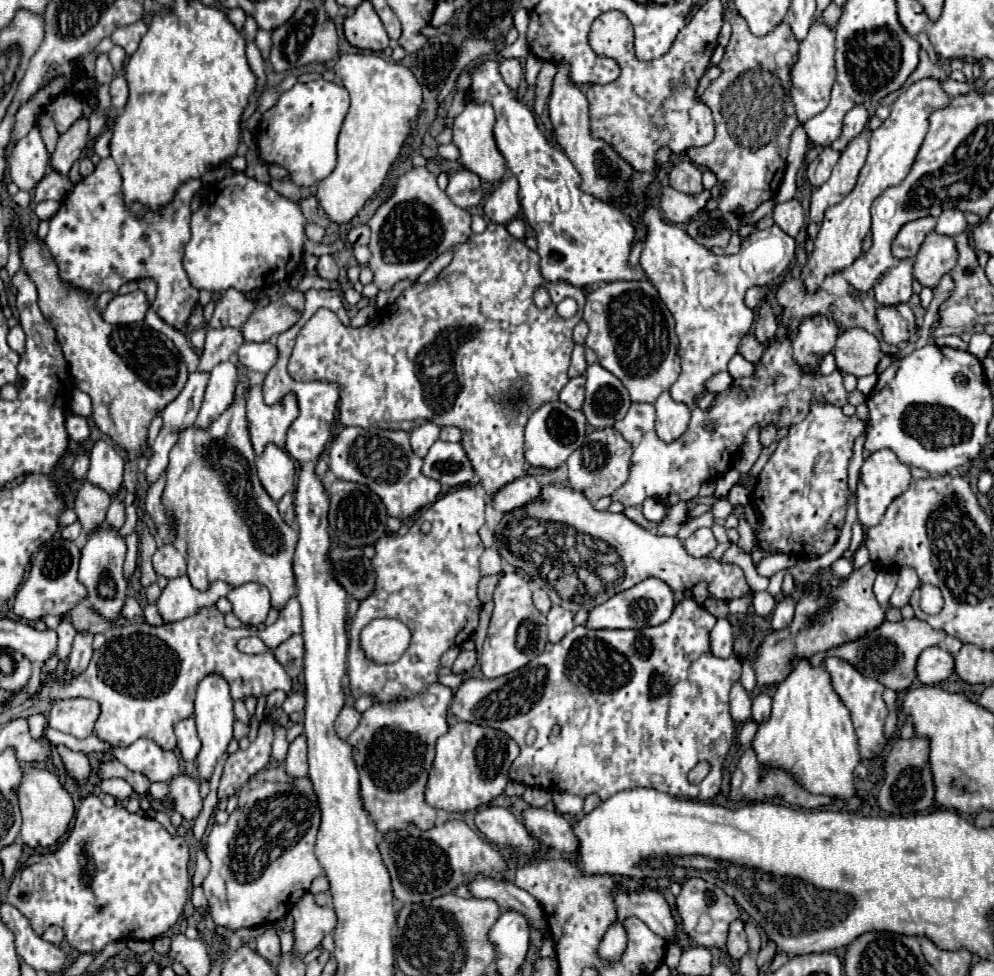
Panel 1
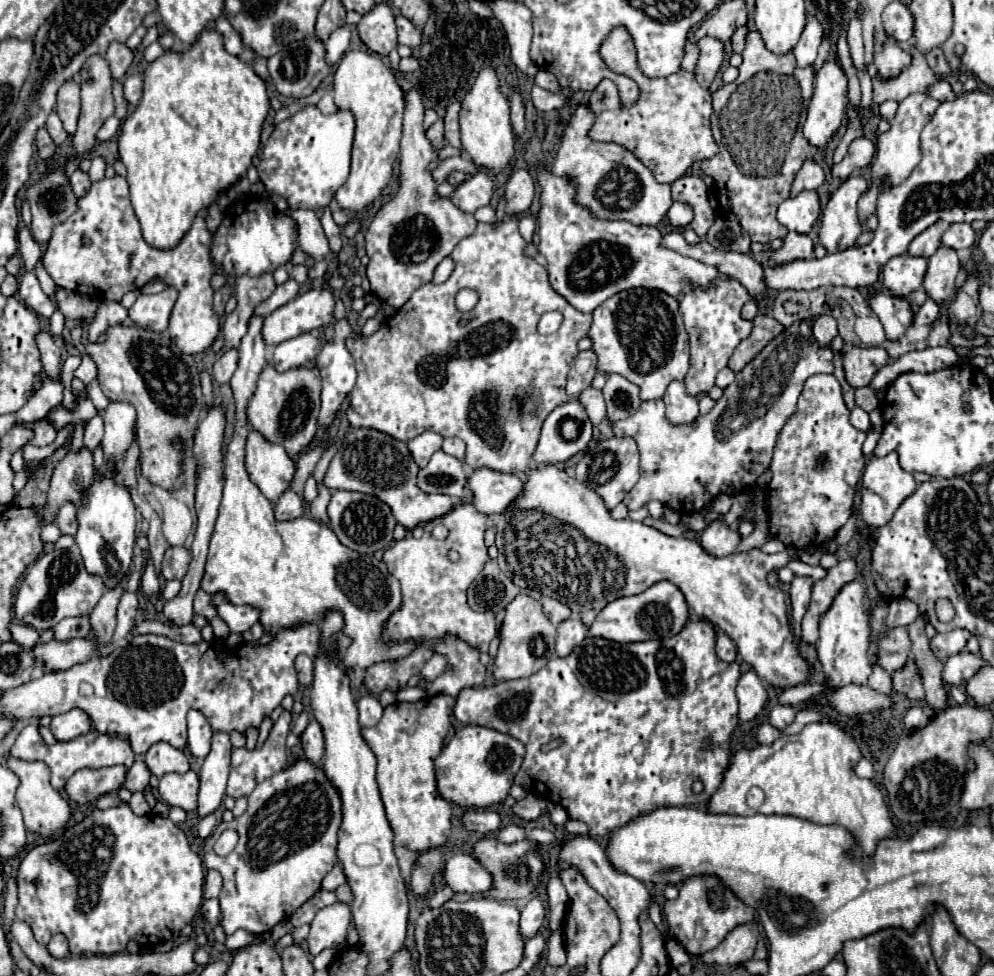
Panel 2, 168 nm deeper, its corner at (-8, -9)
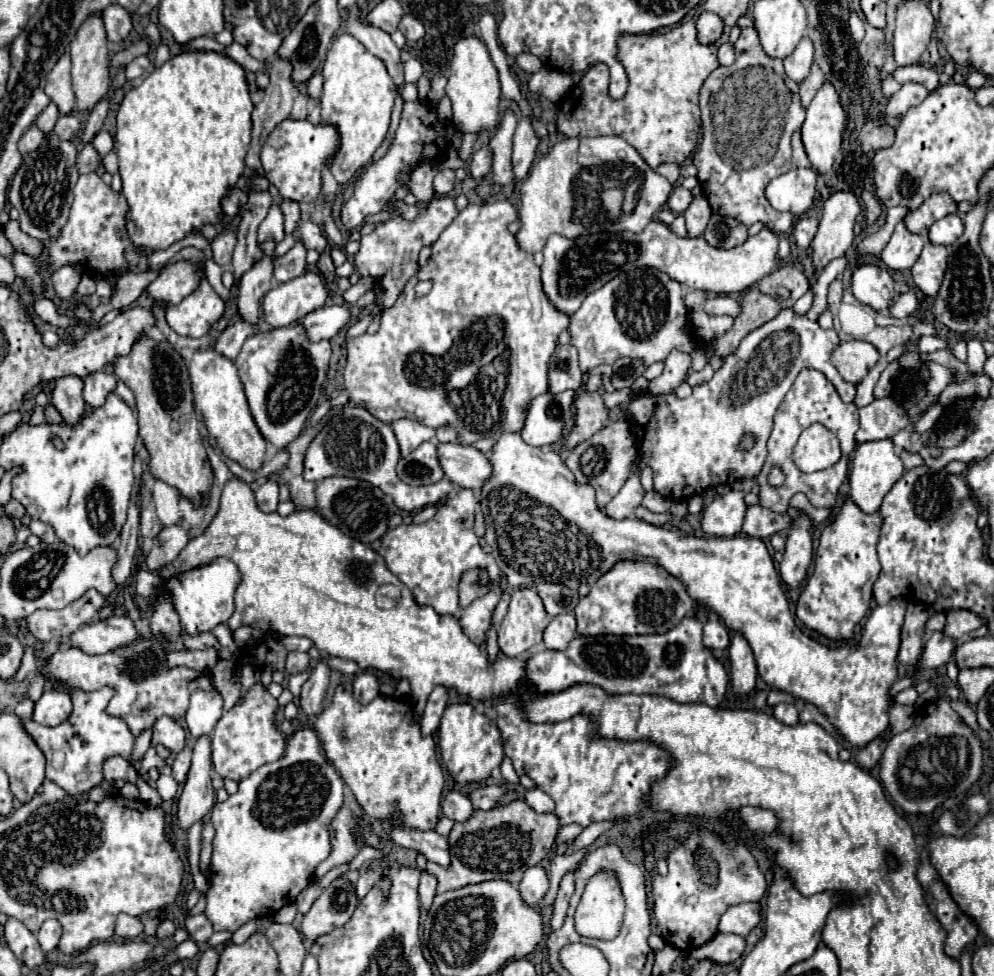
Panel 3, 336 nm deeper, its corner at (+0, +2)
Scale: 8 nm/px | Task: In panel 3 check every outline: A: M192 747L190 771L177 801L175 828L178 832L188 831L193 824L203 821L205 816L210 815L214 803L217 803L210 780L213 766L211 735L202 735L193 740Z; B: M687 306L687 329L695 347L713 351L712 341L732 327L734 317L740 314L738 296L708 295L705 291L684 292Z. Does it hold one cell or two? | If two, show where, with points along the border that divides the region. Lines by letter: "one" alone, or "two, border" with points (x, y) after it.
A: one
B: two, border (708, 295), (702, 306), (705, 311), (709, 314), (726, 314), (733, 317)

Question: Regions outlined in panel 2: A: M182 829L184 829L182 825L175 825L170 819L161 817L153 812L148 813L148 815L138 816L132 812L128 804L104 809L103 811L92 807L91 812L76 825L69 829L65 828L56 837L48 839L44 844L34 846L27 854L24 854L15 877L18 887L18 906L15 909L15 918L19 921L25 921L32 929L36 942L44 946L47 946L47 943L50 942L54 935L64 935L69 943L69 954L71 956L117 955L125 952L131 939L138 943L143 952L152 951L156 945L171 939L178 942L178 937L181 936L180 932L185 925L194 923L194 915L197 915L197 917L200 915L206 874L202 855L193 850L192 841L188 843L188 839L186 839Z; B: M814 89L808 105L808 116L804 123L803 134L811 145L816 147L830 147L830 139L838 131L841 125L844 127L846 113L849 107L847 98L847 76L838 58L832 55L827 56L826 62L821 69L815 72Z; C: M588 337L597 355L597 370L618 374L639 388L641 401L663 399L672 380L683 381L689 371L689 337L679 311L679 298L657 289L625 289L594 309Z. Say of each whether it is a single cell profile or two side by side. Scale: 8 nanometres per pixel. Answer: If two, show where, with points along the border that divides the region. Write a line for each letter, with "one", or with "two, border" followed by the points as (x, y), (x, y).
A: one
B: one
C: one

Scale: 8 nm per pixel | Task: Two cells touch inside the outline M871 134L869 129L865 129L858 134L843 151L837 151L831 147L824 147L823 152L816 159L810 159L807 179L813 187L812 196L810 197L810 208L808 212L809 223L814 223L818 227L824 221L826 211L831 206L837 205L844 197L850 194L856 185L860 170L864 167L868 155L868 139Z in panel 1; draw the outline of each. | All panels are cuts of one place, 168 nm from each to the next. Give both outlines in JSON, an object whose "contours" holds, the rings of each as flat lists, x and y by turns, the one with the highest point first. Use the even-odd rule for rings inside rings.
{"contours":[[[865,129,852,139,846,149,841,151,839,162,832,167,830,178,819,188,813,189,808,212,809,223,820,227,826,211,850,194,866,162,870,134,871,131]],[[824,147,818,158,809,160,807,179,813,189,819,188,830,178,832,167,839,162,840,155,841,151]]]}

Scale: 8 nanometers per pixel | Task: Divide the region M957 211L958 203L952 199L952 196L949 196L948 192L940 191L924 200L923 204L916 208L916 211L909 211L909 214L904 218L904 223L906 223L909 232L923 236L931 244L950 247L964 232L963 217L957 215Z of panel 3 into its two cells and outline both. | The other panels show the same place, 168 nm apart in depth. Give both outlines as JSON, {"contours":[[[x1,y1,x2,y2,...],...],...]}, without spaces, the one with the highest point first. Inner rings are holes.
{"contours":[[[940,191,929,196,920,204,916,211,909,211,904,218,904,223,909,232,923,236,926,240,929,237,929,228,936,220,940,220,949,214,957,213,958,203,949,196,946,191]],[[957,213,949,214,940,220,936,220,929,228,928,240,931,244,950,247,964,232,963,217]]]}

